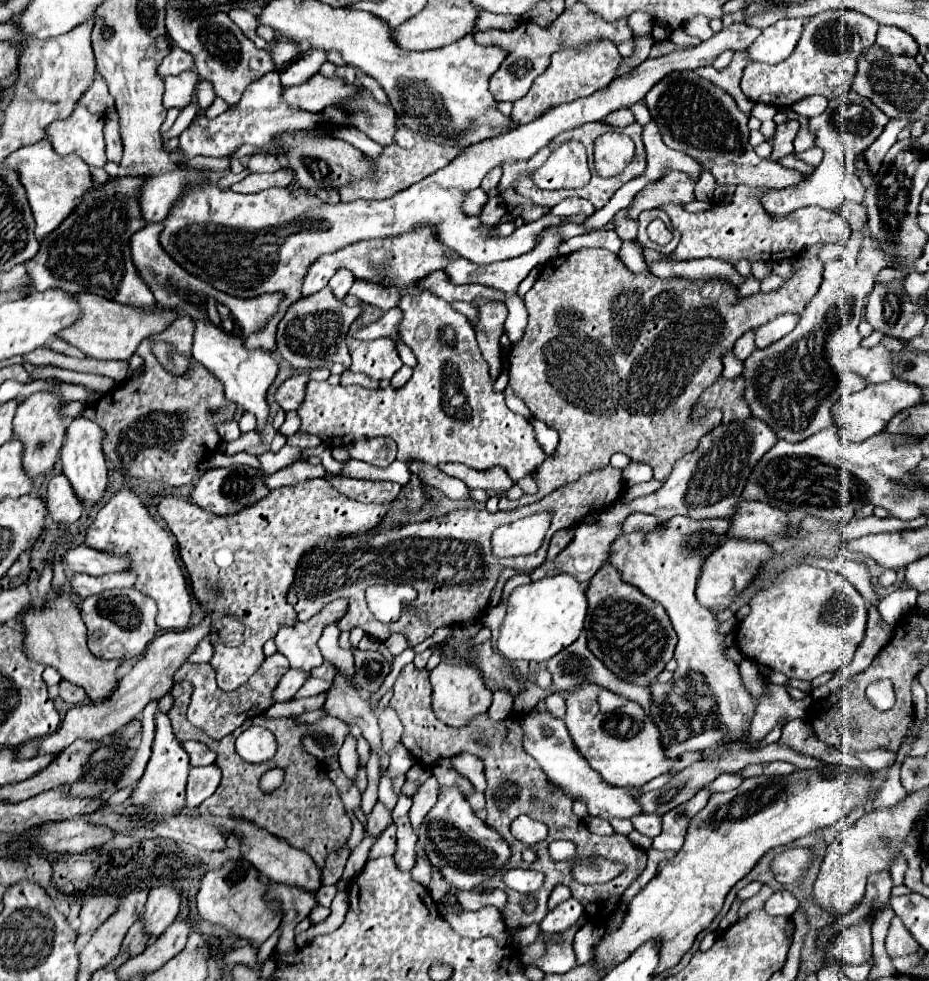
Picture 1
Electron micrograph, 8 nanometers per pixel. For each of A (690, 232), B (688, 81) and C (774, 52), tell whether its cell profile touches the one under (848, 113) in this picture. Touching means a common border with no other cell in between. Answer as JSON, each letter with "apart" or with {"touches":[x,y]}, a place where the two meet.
{"A":{"touches":[790,211]},"B":{"touches":[786,188]},"C":"apart"}

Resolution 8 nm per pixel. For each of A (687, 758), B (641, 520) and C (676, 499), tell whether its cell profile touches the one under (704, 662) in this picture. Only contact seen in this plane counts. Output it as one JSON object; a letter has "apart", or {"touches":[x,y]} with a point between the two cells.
{"A":{"touches":[689,751]},"B":{"touches":[641,531]},"C":{"touches":[694,519]}}

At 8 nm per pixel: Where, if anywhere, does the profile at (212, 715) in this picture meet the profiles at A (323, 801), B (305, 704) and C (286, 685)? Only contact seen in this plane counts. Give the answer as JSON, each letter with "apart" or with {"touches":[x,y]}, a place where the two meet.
{"A":{"touches":[190,721]},"B":{"touches":[269,708]},"C":{"touches":[277,685]}}

